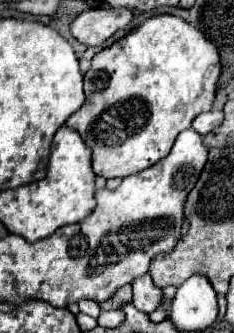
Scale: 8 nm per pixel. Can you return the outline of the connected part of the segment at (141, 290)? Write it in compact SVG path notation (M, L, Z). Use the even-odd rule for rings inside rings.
M145 273L141 275L141 279L135 279L133 283L133 305L143 311L143 313L151 313L161 305L167 305L167 315L171 313L171 301L165 301L163 289L153 285L151 275Z

